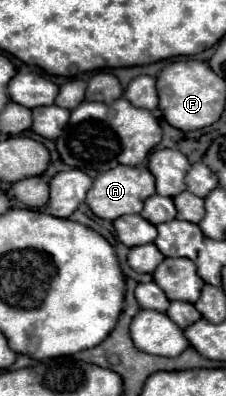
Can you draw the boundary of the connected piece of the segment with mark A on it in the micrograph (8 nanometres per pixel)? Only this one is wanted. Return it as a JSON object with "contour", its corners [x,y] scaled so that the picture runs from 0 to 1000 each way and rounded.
{"contour":[[[513,417],[504,427],[460,432],[416,452],[407,472],[381,487],[381,518],[407,528],[416,543],[478,553],[478,558],[504,558],[504,553],[566,543],[566,538],[619,538],[637,508],[655,497],[673,497],[681,487],[690,487],[681,442],[655,432],[646,417],[611,417],[611,422]]]}

